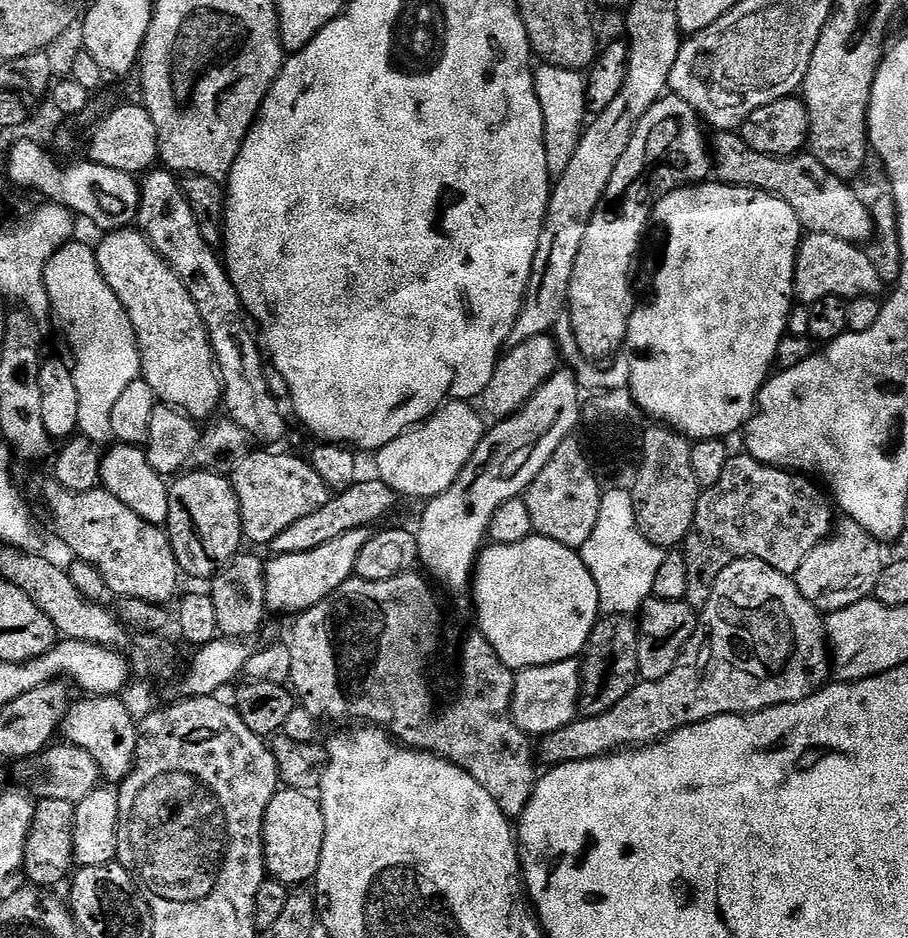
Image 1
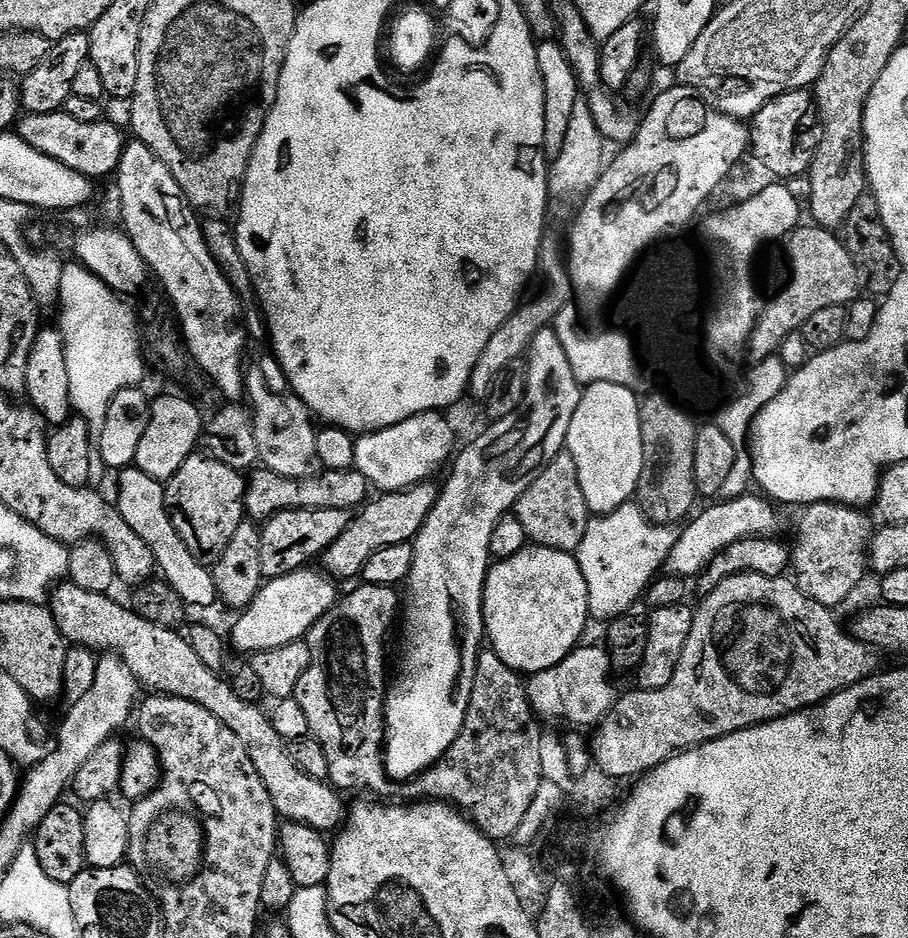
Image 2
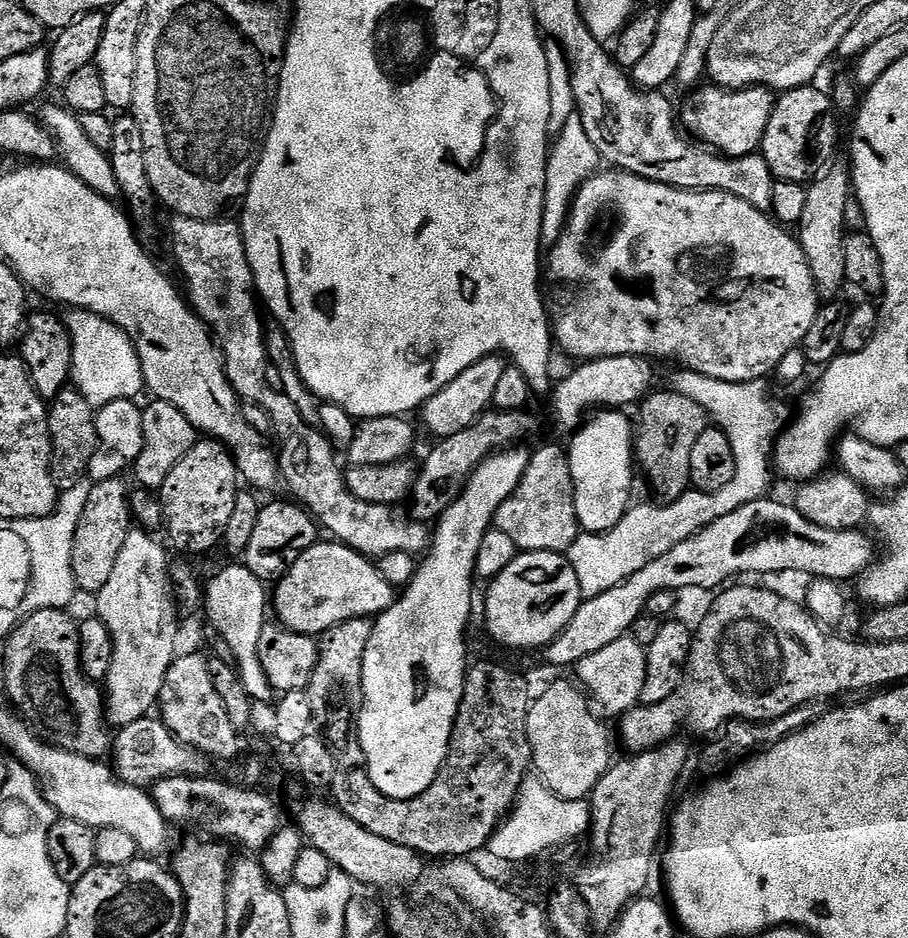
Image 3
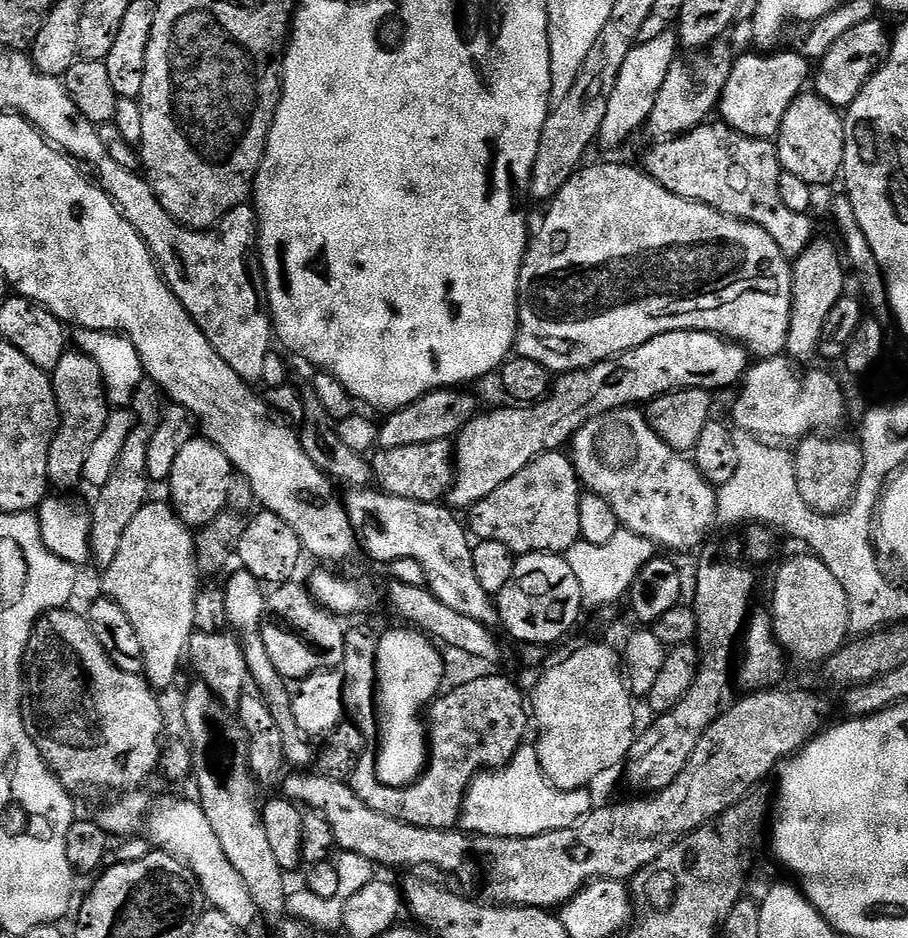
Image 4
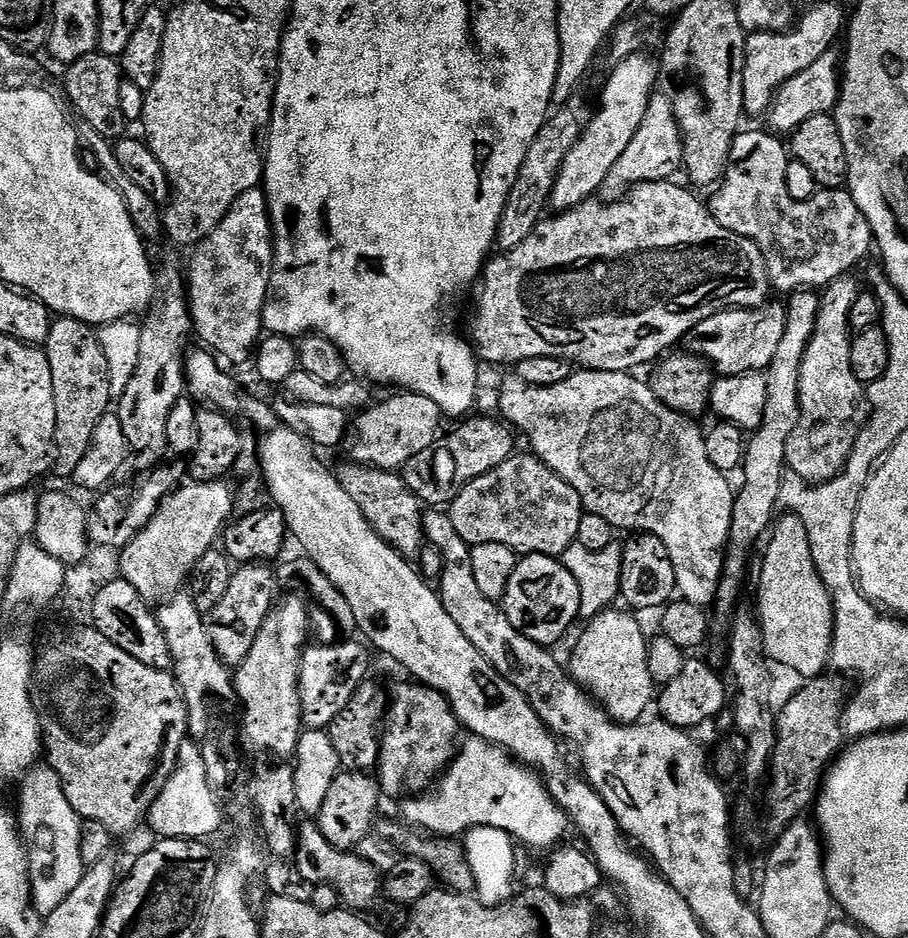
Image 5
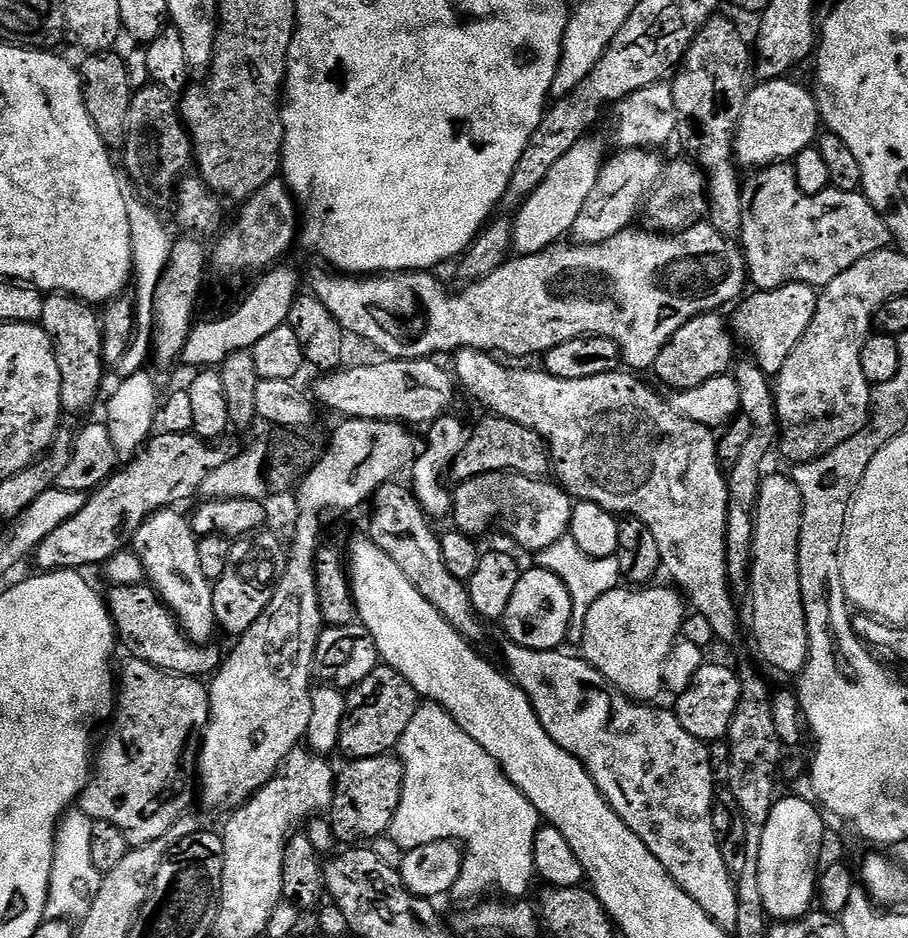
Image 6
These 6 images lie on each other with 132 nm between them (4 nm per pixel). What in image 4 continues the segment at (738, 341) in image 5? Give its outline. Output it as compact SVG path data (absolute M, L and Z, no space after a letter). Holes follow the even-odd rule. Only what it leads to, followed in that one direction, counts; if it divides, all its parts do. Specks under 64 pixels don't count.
M678 330L658 334L658 338L650 338L650 342L642 342L634 350L626 350L609 360L598 362L589 368L579 368L576 372L565 372L555 377L548 393L533 404L508 406L512 408L496 408L493 412L481 411L473 416L467 426L454 440L454 459L456 476L452 480L452 488L446 497L447 507L453 510L470 510L482 498L487 498L502 486L502 482L510 482L514 474L526 470L534 458L544 452L555 452L563 449L576 435L576 431L597 416L613 412L618 408L644 406L667 392L677 392L680 388L702 388L705 392L719 393L719 388L739 385L745 372L750 367L750 353L742 344L729 342L715 332L702 330Z

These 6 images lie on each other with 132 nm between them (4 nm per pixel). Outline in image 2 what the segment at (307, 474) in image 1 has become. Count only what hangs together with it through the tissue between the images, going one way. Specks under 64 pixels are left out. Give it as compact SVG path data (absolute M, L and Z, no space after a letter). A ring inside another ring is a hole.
M355 468L334 472L324 470L301 480L282 478L282 474L274 474L267 470L256 470L246 480L244 511L247 519L253 522L269 520L274 514L286 510L346 510L352 512L359 509L369 499L369 496L368 479Z

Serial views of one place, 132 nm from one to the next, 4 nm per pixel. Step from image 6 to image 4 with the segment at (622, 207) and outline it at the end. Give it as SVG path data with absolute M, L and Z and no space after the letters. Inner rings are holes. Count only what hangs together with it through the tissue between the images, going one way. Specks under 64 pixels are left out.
M721 38L707 50L696 50L688 61L677 62L670 66L662 90L658 90L658 99L654 101L654 110L646 125L646 132L656 136L652 138L671 138L682 136L691 128L698 128L709 119L708 115L717 111L720 95L730 78L734 51L727 39Z

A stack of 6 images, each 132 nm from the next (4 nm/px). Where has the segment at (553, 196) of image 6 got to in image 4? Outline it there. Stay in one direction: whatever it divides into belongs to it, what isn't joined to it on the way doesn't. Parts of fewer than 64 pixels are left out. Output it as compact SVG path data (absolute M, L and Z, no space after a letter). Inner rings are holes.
M671 31L645 44L637 44L630 54L626 54L622 74L618 74L618 82L614 82L614 94L610 94L610 106L606 106L606 118L602 118L599 147L620 148L639 128L641 131L647 125L654 110L654 101L658 99L658 90L662 90L662 82L666 82L670 66L677 63L676 48L678 36Z

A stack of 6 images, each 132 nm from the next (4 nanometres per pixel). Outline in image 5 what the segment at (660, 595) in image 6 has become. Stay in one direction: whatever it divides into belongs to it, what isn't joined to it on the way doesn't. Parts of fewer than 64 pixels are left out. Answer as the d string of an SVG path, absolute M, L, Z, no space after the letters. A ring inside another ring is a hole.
M605 610L599 612L594 619L583 625L584 633L572 652L572 668L570 664L570 676L577 684L583 686L588 695L603 708L604 713L618 724L634 724L645 719L644 711L654 704L654 685L650 674L650 662L648 661L649 637L644 637L637 617L631 611L616 612L617 610Z

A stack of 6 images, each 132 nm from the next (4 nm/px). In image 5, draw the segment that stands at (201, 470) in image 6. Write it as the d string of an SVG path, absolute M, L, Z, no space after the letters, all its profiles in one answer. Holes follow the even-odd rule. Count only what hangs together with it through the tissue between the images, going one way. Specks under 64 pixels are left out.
M161 463L159 466L153 468L151 472L141 475L137 479L140 481L132 489L113 487L99 497L101 500L93 508L91 506L90 511L87 513L88 538L93 545L101 544L102 546L114 546L118 549L124 548L148 525L150 518L154 518L154 514L158 510L160 503L171 492L175 492L186 480L185 465L184 468L180 465L183 463L168 463Z

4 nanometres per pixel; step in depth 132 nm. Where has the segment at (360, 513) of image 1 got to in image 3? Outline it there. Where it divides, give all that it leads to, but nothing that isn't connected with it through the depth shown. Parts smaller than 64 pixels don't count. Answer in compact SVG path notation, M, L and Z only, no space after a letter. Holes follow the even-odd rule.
M276 500L261 507L250 544L242 553L242 564L263 582L270 581L271 576L283 576L302 553L318 542L316 517L299 503L288 500Z

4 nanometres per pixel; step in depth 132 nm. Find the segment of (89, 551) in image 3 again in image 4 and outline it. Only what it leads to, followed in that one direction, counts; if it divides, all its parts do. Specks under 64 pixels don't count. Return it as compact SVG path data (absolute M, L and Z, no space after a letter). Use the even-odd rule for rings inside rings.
M145 378L133 391L130 411L132 414L132 433L126 438L126 446L122 446L122 454L118 454L118 462L114 466L114 474L110 474L110 482L95 493L96 505L91 505L92 536L89 538L91 563L103 570L114 562L118 555L118 546L122 546L122 534L126 534L126 526L134 522L134 514L142 510L149 499L148 471L146 470L146 454L150 450L150 438L154 438L154 430L158 426L161 414L164 413L166 397L152 380Z

